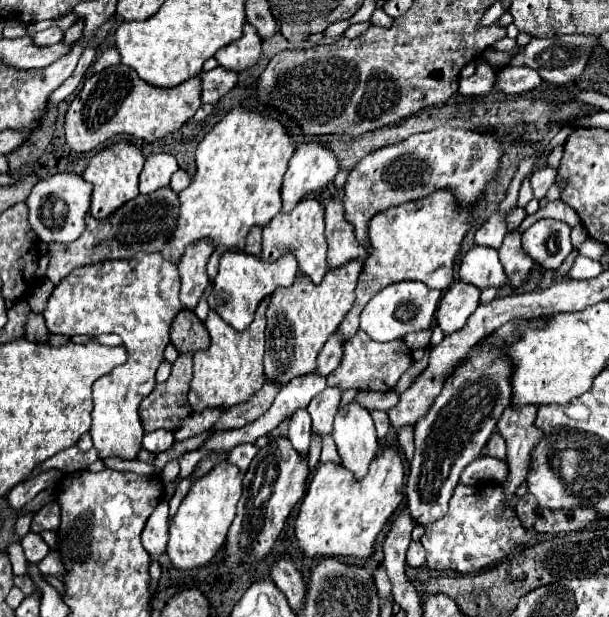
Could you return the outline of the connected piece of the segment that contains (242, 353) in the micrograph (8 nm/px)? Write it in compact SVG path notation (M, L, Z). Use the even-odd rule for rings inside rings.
M268 299L260 303L256 309L256 317L244 331L234 331L228 323L224 323L214 311L210 311L206 319L206 329L210 333L210 347L206 351L198 351L194 355L194 377L190 383L188 401L196 413L204 409L228 409L240 403L246 403L262 385L264 385L264 371L262 371L262 355L264 355L264 329L266 329L266 311Z

